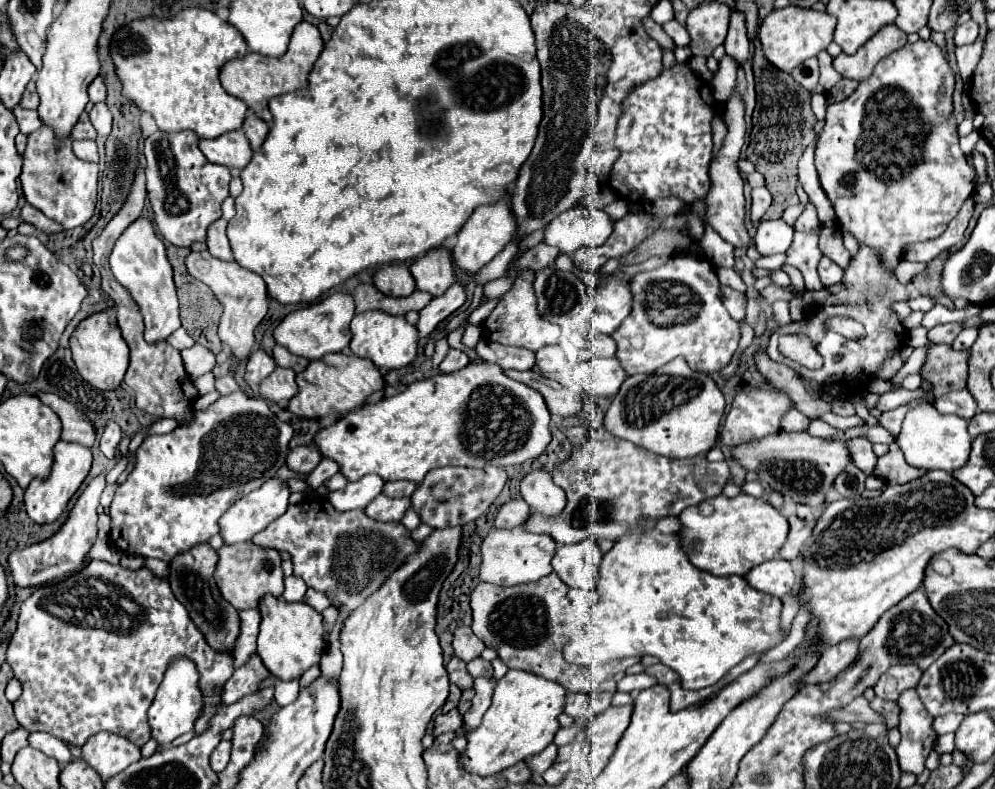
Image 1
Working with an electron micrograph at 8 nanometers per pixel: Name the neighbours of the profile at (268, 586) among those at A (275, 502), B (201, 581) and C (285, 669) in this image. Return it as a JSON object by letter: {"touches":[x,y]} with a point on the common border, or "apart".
{"A":{"touches":[237,542]},"B":{"touches":[218,587]},"C":{"touches":[267,594]}}

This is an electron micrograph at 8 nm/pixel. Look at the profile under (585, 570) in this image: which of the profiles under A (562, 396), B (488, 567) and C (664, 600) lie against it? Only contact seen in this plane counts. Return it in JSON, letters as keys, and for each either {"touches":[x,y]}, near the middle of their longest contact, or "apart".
{"A":"apart","B":{"touches":[552,557]},"C":{"touches":[599,570]}}

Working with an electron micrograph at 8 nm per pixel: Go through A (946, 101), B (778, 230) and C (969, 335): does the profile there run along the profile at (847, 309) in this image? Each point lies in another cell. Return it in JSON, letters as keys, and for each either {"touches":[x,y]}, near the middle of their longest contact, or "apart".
{"A":{"touches":[877,256]},"B":"apart","C":"apart"}

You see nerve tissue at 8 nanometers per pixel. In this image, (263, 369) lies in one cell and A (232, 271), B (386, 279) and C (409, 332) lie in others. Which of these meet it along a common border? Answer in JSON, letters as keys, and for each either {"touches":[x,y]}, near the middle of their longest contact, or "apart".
{"A":{"touches":[251,352]},"B":"apart","C":"apart"}

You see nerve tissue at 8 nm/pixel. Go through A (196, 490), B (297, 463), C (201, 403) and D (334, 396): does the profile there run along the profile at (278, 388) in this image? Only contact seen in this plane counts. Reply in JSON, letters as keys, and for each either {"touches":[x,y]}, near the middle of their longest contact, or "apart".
{"A":{"touches":[265,399]},"B":"apart","C":"apart","D":{"touches":[297,392]}}

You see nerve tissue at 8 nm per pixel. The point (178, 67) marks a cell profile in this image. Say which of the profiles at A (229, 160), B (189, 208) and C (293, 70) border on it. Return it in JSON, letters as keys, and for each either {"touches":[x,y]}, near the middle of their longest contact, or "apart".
{"A":{"touches":[221,134]},"B":{"touches":[181,130]},"C":{"touches":[224,88]}}

